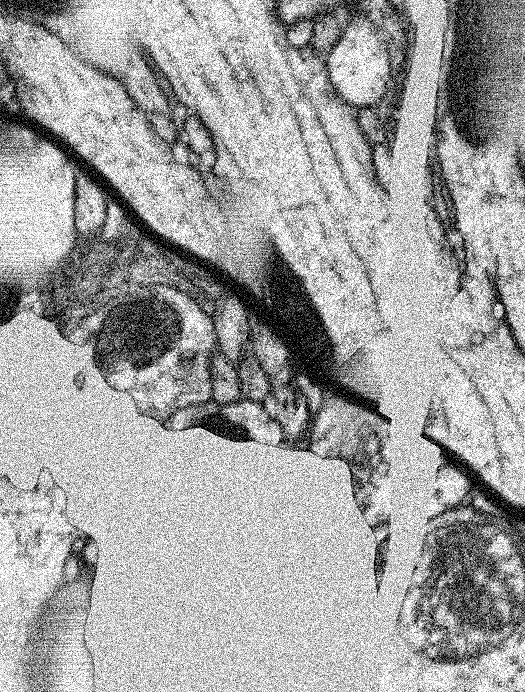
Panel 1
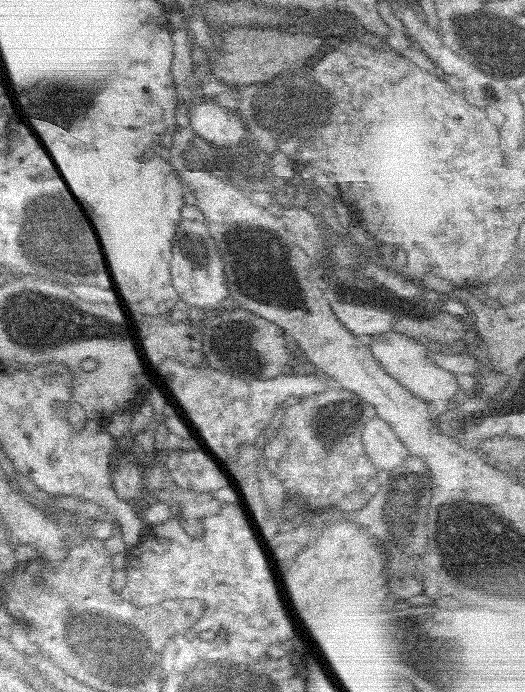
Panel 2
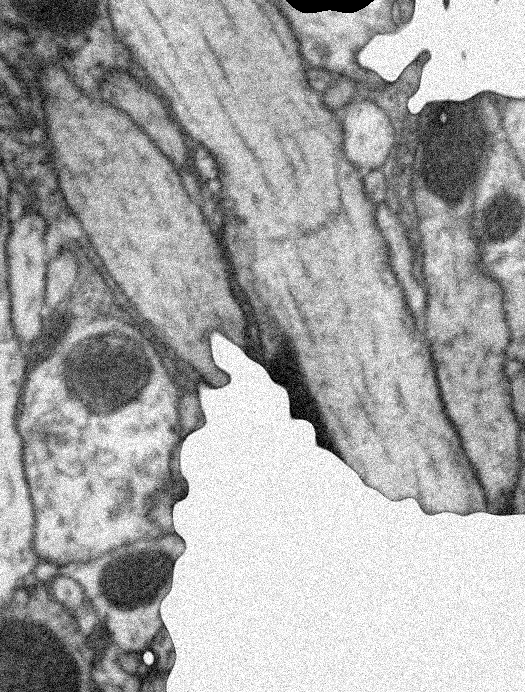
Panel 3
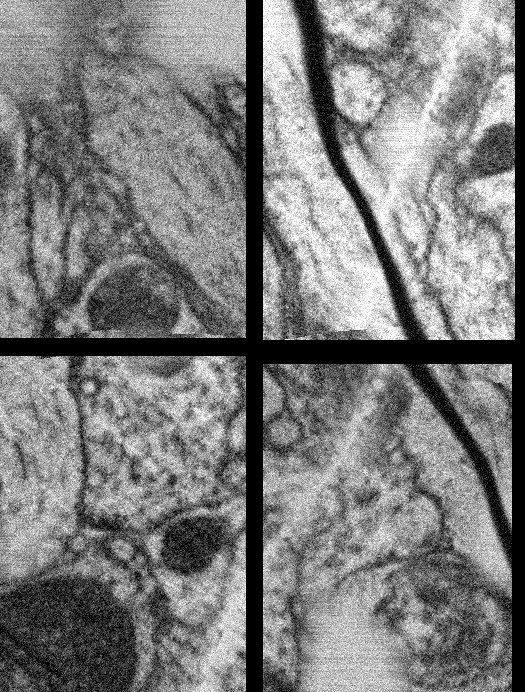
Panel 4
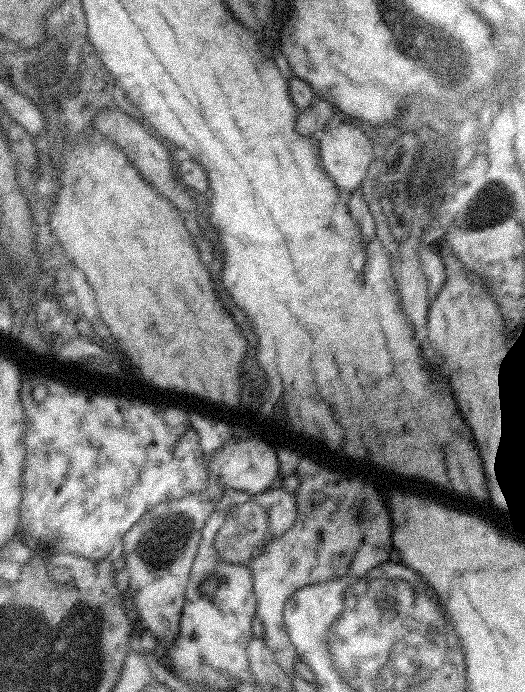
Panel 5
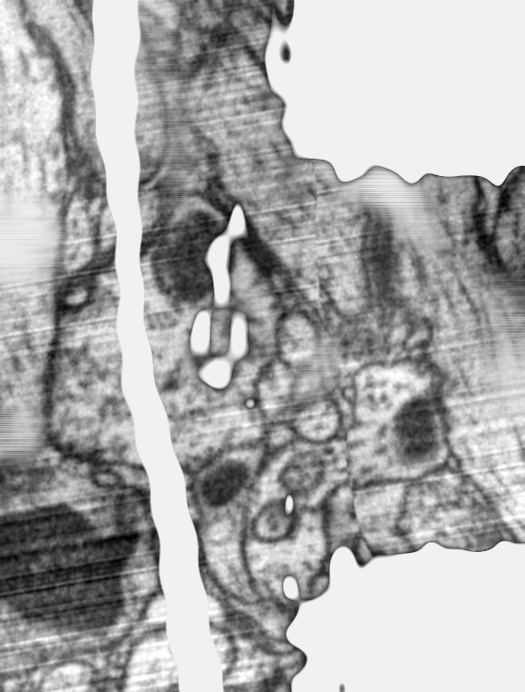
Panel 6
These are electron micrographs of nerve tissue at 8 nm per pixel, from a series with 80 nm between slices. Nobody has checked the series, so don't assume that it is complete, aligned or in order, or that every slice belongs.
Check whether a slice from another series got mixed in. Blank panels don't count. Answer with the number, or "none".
2

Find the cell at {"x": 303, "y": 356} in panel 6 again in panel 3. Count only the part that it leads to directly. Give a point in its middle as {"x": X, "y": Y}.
{"x": 198, "y": 420}

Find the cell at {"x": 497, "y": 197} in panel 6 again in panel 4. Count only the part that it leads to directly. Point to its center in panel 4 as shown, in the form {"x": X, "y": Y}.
{"x": 415, "y": 228}

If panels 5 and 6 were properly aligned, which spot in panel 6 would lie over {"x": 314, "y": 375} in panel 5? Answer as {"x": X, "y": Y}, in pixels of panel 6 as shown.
{"x": 397, "y": 235}

